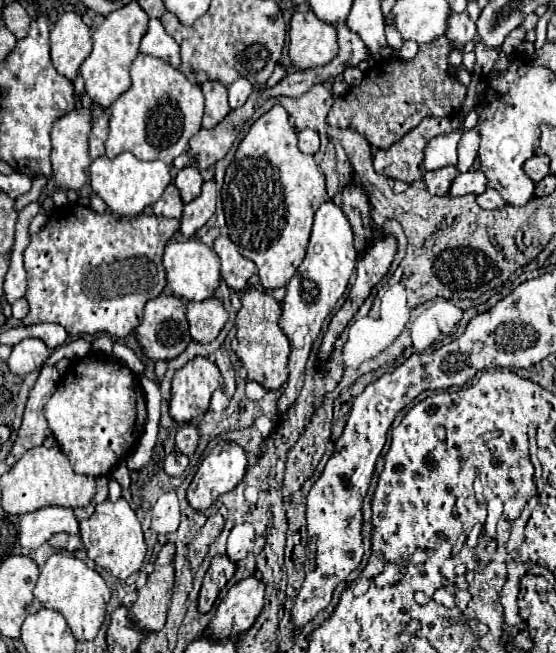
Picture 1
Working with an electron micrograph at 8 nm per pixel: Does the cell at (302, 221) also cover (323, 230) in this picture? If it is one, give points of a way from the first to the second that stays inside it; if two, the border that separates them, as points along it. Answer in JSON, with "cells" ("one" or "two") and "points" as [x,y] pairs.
{"cells":"two","points":[[286,288],[288,281],[294,276],[296,269],[302,264],[306,256],[316,211],[324,201],[330,199]]}

